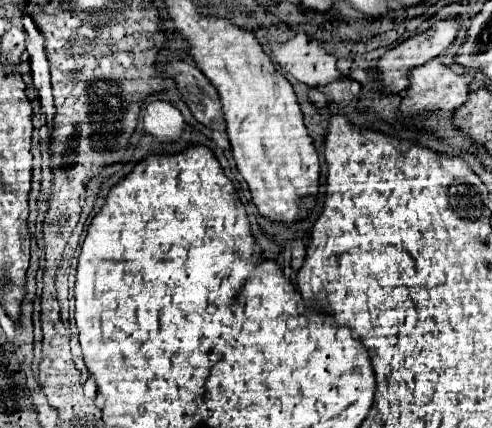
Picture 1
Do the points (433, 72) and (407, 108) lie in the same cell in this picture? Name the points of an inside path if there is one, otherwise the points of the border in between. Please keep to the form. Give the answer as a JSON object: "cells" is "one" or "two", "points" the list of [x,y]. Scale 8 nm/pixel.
{"cells":"one","points":[[421,89]]}

